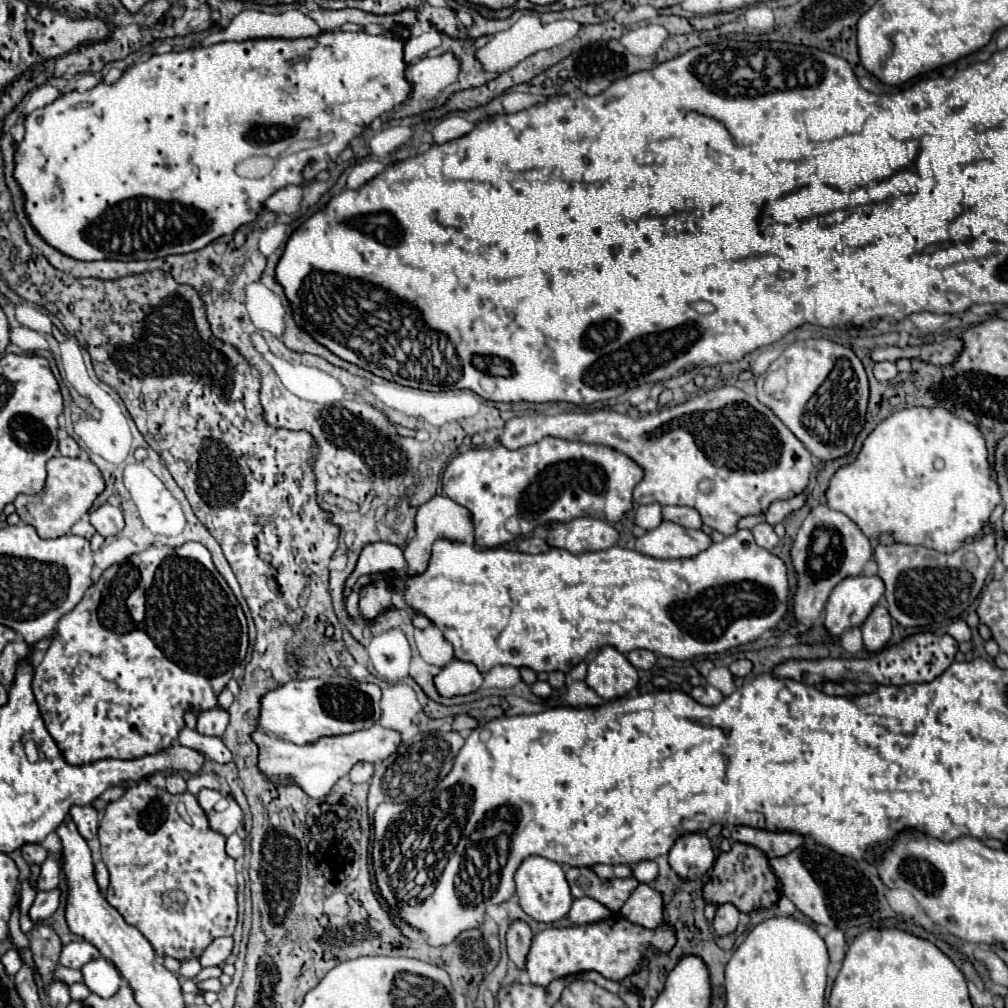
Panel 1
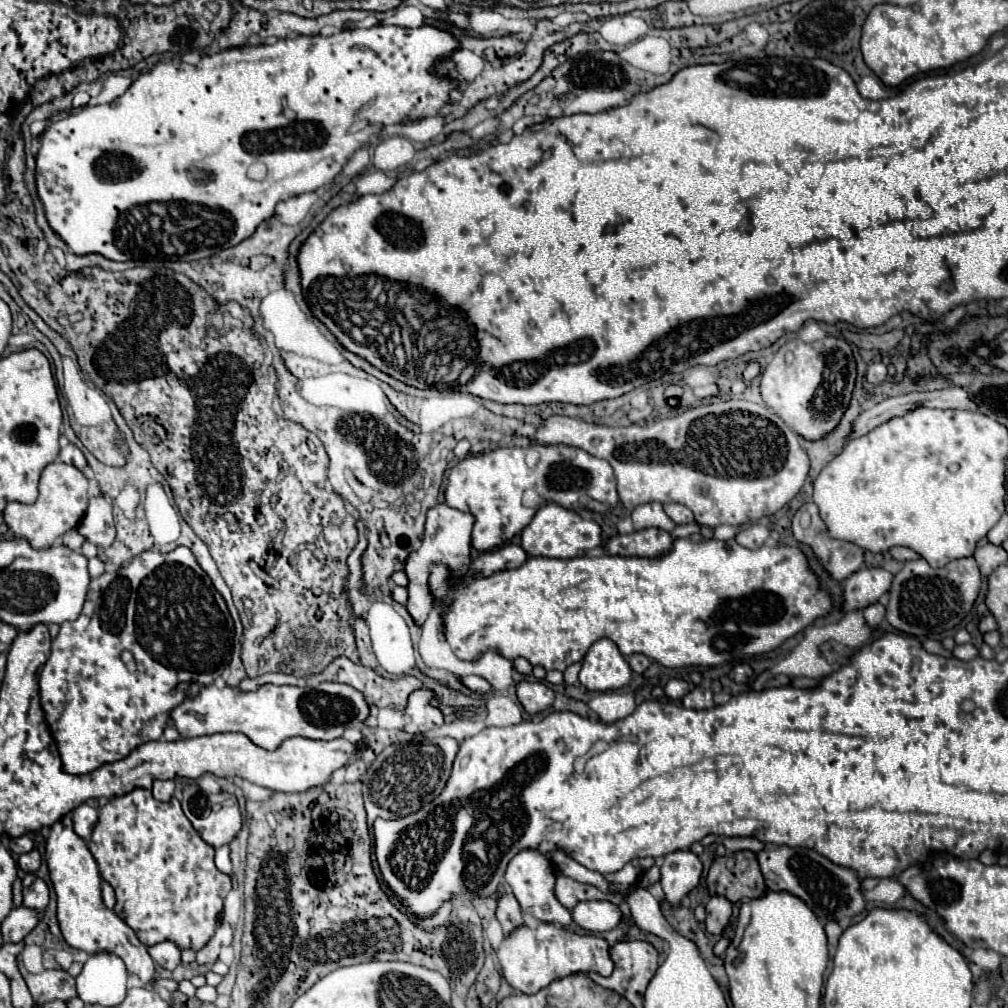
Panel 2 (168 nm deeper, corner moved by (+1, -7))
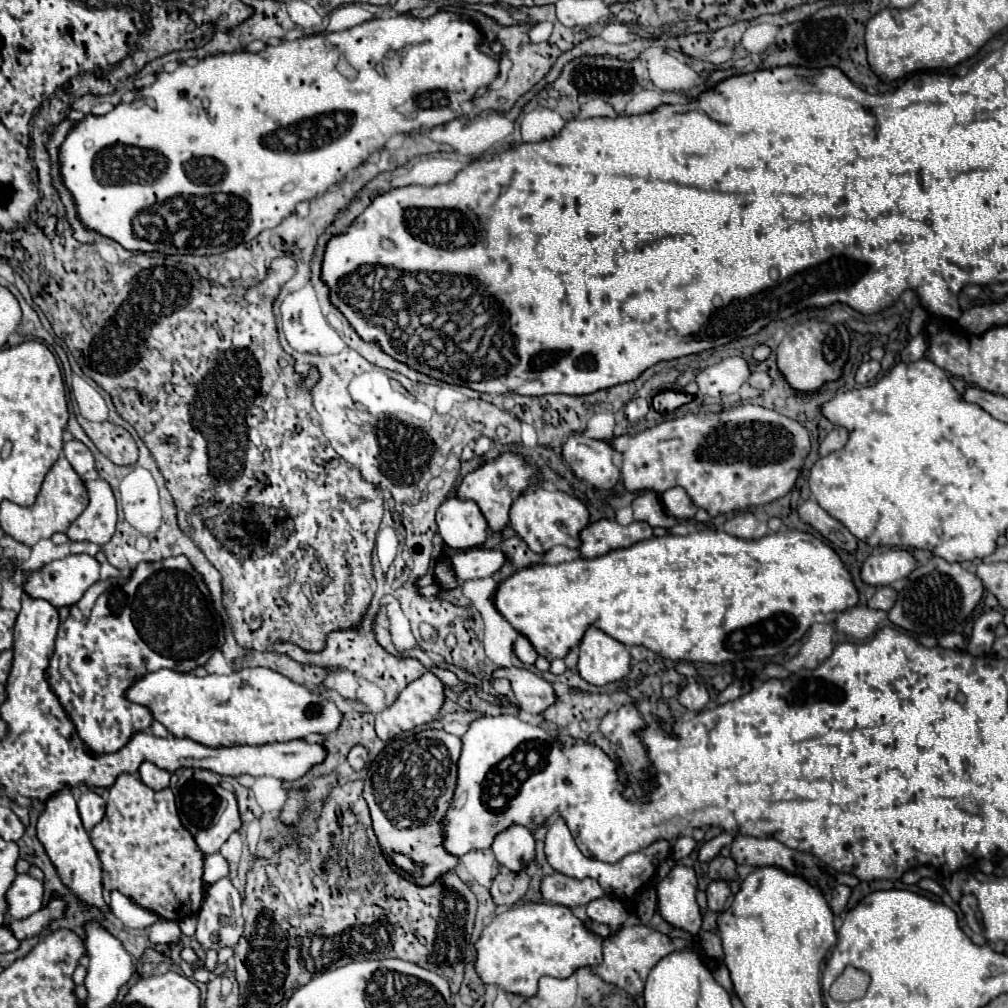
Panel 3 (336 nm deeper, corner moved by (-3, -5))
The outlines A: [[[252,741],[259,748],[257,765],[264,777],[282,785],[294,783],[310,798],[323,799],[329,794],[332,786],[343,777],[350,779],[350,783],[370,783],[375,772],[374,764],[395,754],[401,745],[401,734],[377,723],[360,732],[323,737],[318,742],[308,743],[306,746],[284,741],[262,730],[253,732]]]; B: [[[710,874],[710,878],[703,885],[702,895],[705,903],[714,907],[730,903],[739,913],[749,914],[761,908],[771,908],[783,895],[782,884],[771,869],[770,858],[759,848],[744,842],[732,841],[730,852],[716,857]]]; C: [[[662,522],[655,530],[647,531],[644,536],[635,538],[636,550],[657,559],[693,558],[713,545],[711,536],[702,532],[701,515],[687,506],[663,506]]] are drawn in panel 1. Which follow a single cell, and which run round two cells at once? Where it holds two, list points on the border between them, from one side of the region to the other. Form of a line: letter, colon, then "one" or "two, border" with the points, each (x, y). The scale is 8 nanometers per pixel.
A: two, border (373, 764), (367, 761), (359, 761), (348, 772), (347, 777)
B: one
C: two, border (663, 521), (672, 521), (685, 527), (700, 530)

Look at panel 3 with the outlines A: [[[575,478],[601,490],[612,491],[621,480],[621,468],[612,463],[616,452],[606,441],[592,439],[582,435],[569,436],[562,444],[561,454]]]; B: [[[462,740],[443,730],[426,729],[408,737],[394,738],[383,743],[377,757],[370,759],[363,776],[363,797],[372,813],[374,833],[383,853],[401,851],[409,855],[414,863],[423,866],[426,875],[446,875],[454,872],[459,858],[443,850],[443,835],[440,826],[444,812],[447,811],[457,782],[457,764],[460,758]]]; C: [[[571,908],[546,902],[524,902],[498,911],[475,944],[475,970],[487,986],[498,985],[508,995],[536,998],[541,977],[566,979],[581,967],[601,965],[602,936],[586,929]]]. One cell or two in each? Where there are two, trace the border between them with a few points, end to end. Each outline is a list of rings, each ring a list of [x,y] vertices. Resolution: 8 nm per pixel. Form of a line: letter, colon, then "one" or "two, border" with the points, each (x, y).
A: one
B: one
C: one

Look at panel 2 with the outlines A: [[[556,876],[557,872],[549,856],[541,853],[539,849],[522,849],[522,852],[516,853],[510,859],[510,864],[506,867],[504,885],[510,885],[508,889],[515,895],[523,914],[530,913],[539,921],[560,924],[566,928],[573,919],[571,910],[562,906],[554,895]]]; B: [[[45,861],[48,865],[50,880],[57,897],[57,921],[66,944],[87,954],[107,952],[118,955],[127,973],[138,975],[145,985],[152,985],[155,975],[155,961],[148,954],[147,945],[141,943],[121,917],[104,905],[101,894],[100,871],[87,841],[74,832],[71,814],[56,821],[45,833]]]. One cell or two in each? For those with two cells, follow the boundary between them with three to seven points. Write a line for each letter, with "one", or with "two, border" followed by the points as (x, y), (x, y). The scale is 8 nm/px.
A: one
B: one

